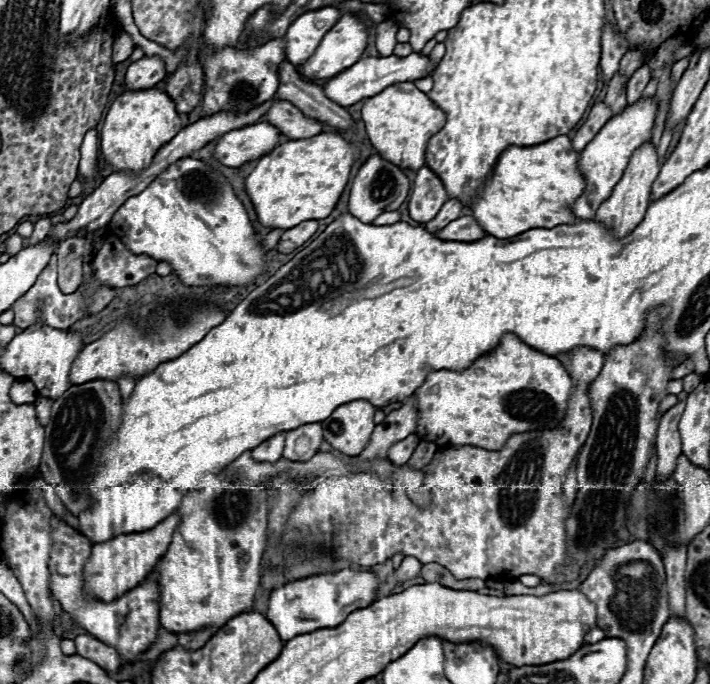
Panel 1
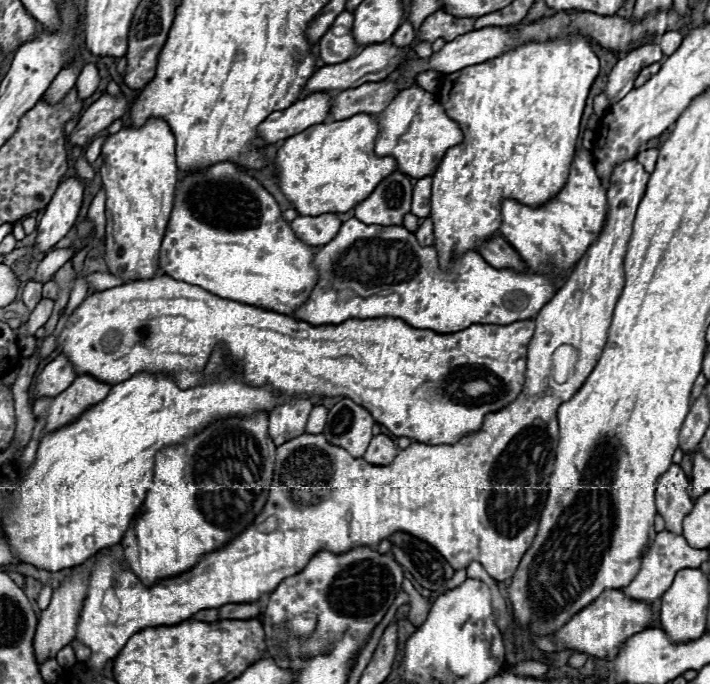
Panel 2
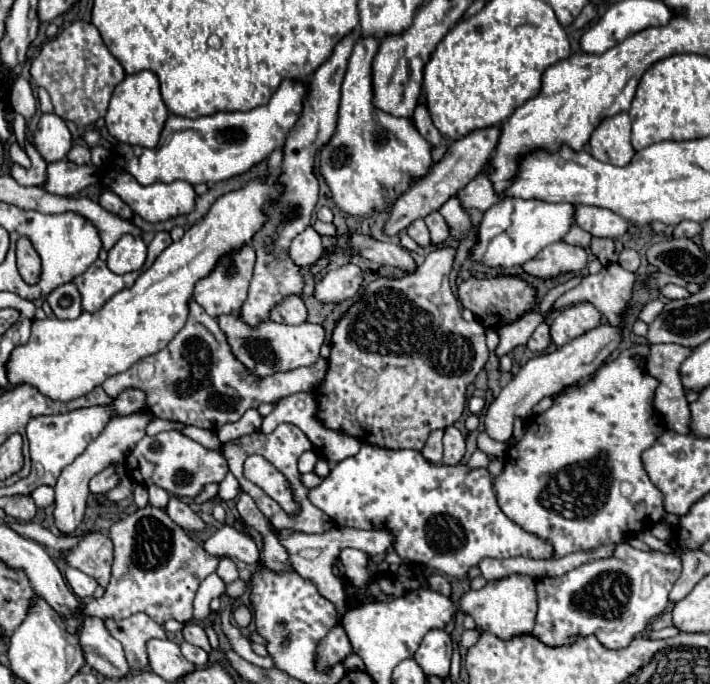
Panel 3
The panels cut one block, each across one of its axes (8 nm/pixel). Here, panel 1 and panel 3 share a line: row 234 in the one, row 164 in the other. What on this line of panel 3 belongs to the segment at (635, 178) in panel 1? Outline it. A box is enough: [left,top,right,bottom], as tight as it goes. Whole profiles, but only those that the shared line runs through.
[590,112,634,166]

